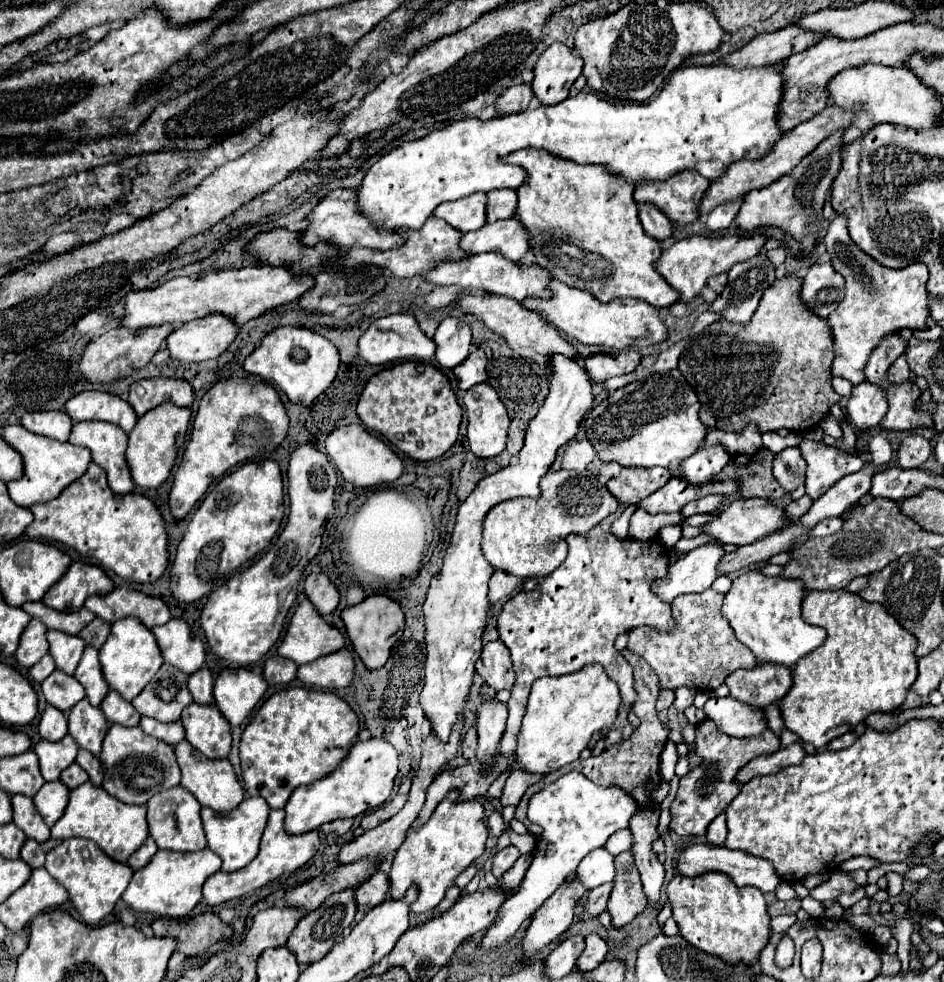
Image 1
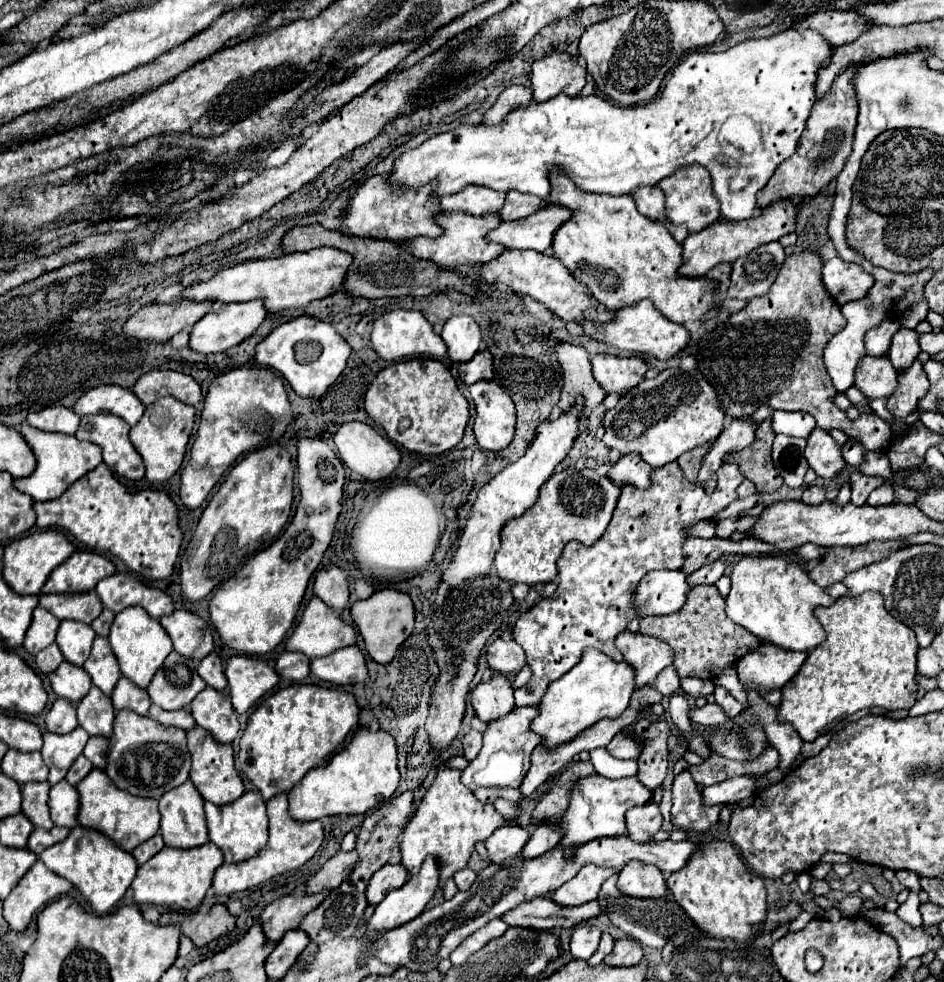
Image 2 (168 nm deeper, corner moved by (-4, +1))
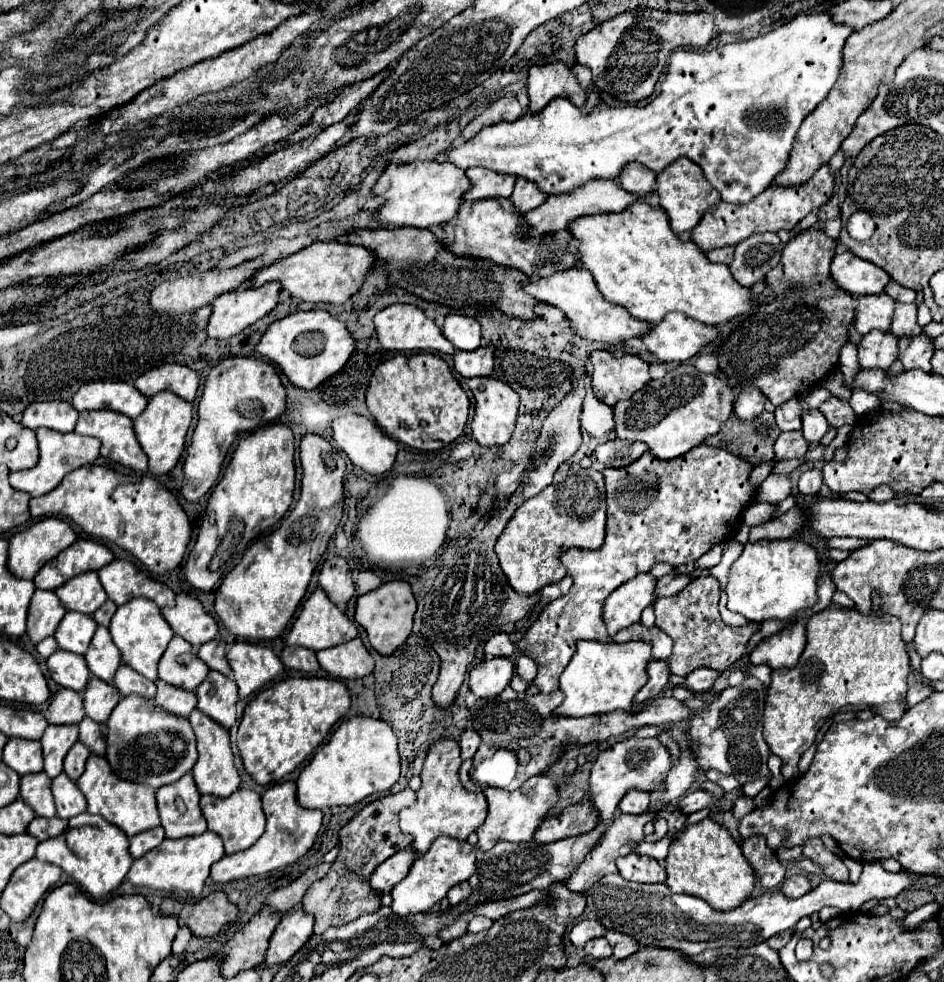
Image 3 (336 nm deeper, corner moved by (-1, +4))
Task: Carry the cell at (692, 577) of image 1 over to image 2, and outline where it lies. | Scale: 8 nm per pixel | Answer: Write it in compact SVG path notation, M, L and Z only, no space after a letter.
M656 570L648 572L636 588L634 608L640 618L672 614L682 608L690 590L686 574L680 570Z

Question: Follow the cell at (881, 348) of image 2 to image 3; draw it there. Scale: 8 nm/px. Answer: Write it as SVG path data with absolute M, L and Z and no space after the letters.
M865 295L857 299L857 313L855 313L855 327L861 335L879 329L879 331L889 331L891 317L893 317L895 301L885 295Z

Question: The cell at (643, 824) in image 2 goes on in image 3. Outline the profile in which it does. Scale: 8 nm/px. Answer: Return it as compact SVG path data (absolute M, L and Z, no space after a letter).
M631 789L619 803L621 813L631 813L631 815L641 815L649 811L649 793Z

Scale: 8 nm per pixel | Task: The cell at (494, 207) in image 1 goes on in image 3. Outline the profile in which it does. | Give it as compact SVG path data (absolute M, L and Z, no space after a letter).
M523 177L517 179L515 183L515 191L511 195L511 201L513 201L513 207L519 211L519 213L525 213L537 205L541 205L543 201L547 199L547 195L543 195L537 185L533 185L531 181L525 181Z

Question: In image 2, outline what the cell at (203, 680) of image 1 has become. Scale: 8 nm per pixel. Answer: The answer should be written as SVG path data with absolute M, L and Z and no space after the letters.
M210 652L206 658L202 658L200 666L198 666L198 674L202 676L202 680L216 688L216 690L226 690L228 686L228 680L224 676L224 666L222 666L222 660L216 652Z

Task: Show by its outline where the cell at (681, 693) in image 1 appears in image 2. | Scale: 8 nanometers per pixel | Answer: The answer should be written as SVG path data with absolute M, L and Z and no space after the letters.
M684 678L682 680L682 692L690 698L698 696L710 696L714 692L714 682L710 680L700 680L700 678Z

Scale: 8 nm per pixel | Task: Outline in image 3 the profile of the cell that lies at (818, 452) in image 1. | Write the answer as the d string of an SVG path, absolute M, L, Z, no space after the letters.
M805 411L803 413L803 437L809 445L819 445L823 435L829 431L829 423L825 421L821 411Z

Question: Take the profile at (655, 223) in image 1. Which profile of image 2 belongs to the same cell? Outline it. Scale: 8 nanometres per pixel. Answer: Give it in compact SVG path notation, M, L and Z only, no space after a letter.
M638 186L632 196L640 214L652 220L664 220L664 192L658 186Z

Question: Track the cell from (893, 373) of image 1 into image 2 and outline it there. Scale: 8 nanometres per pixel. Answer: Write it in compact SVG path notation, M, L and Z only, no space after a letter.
M900 328L896 332L896 336L892 338L892 344L890 344L890 350L888 350L888 356L894 364L894 368L896 370L908 368L908 364L912 364L918 354L920 354L918 332L908 330L908 328Z

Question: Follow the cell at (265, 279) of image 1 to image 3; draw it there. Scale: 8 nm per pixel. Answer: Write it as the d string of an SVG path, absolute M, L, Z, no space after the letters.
M323 241L313 243L269 267L263 267L257 271L257 275L251 277L249 287L261 287L265 283L277 281L281 283L281 289L289 293L293 299L299 301L311 301L311 303L345 303L355 291L359 291L367 269L375 261L373 253L367 251L361 245L343 245L339 241Z

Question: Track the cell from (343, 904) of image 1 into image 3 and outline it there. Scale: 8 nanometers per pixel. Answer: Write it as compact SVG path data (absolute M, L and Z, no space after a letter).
M407 787L395 795L387 795L383 799L369 803L339 831L341 851L331 871L323 877L323 881L313 883L307 895L303 897L303 911L315 917L315 929L313 929L315 935L325 933L329 927L347 925L347 921L355 921L361 915L375 913L379 909L381 893L371 889L369 877L377 865L381 865L397 851L409 847L411 837L403 835L399 829L399 811L403 807L413 805L415 801L417 801L415 791Z

